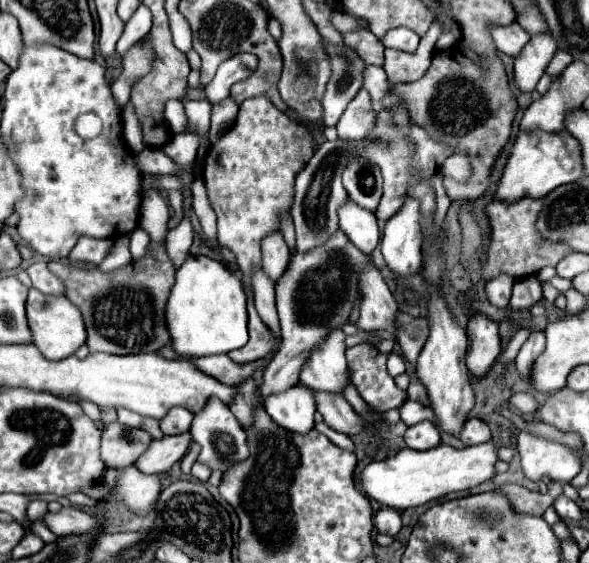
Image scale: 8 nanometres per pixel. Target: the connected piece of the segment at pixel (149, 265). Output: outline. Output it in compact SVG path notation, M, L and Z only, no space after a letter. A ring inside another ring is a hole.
M151 242L149 252L141 260L133 260L117 272L105 274L99 268L75 268L65 262L51 260L49 270L65 284L65 296L83 312L87 326L89 352L139 354L157 352L169 344L165 328L165 304L175 284L175 270L165 252L165 244Z

